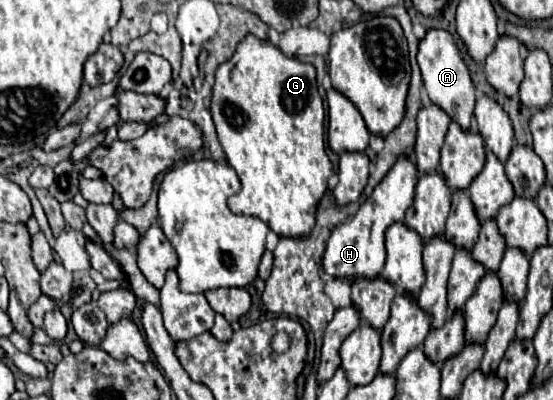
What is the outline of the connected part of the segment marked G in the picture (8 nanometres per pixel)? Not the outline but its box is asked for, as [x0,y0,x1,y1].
[210,36,334,238]

